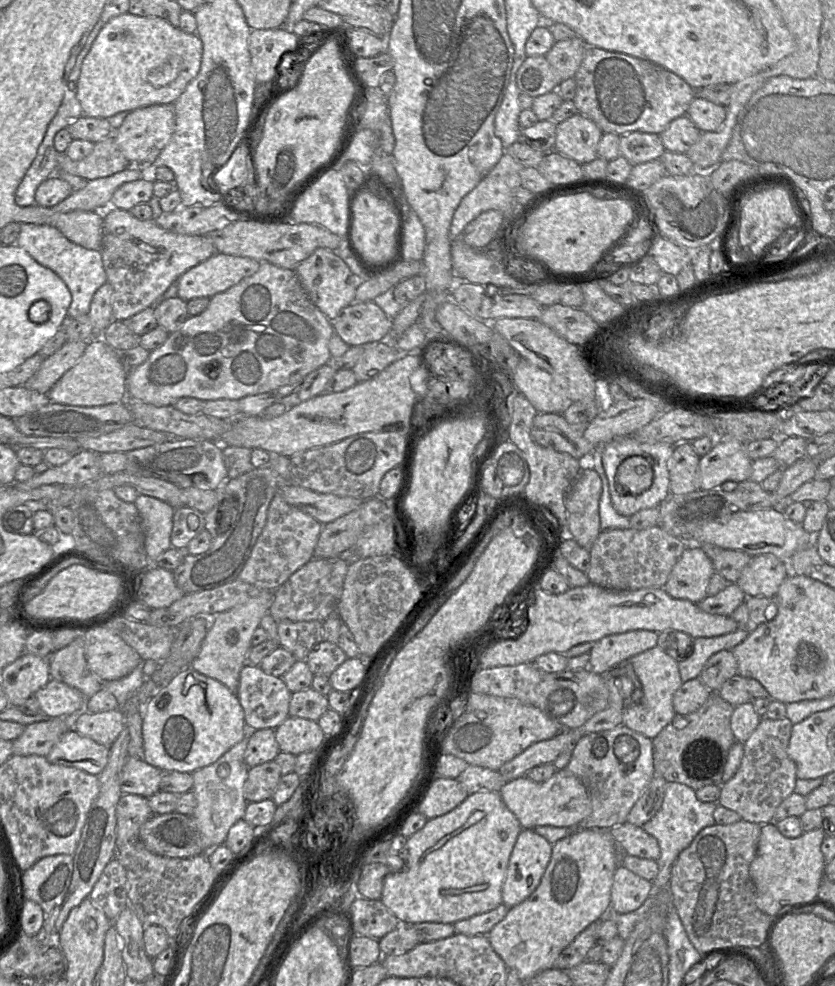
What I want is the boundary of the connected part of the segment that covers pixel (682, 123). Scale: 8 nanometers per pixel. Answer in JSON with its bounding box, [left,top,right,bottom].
[659,115,701,153]

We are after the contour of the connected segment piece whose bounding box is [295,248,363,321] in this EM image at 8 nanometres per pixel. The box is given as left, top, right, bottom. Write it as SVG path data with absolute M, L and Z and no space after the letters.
M326 248L316 249L296 267L295 272L312 303L330 321L354 301L356 289L363 282L339 256Z

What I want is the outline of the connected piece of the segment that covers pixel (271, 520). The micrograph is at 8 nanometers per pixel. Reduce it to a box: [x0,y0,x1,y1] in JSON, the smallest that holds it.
[237,492,323,589]

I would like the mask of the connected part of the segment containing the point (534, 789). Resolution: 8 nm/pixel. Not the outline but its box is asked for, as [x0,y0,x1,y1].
[499,770,592,829]

